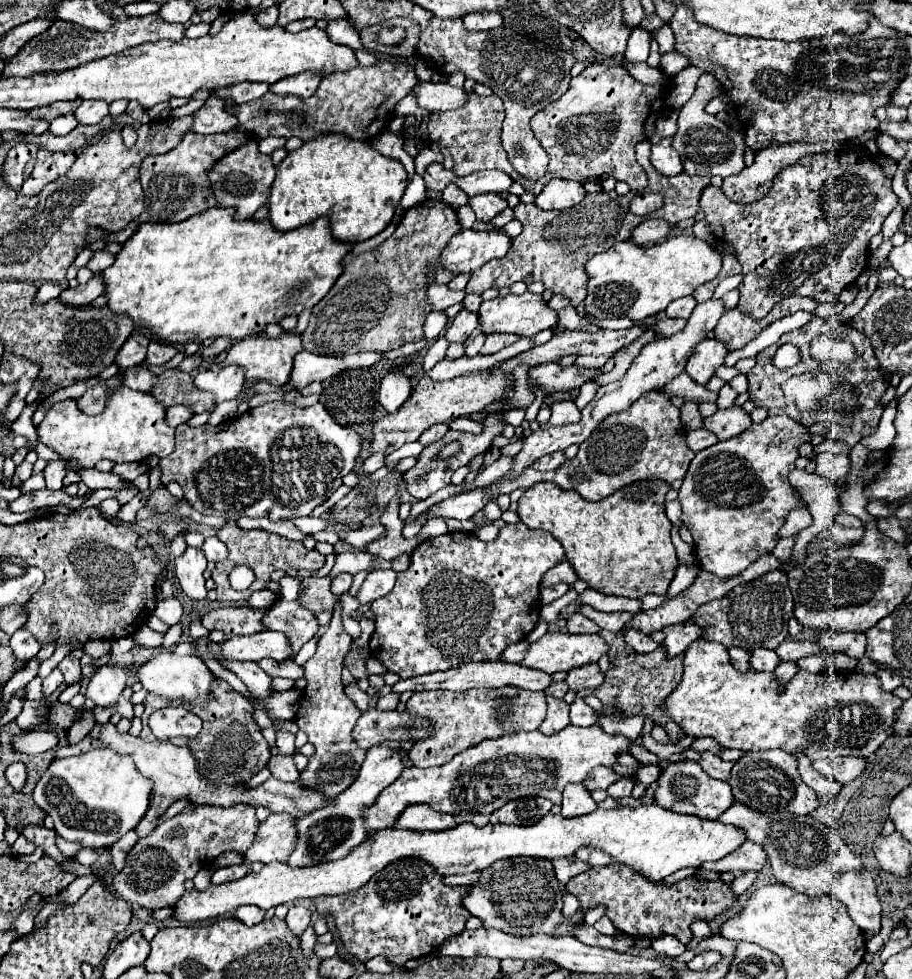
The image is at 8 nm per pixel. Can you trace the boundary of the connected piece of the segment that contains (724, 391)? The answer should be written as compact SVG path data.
M725 383L725 385L721 387L721 391L719 391L719 399L717 399L719 409L725 409L725 407L733 405L735 397L737 397L737 391L735 391L735 389L733 389L729 383Z

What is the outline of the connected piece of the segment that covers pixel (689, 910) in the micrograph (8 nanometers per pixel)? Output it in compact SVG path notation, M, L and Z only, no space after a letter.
M611 861L607 867L591 867L589 871L573 877L567 883L567 893L575 895L581 901L581 913L603 905L605 915L615 923L621 933L631 937L661 937L673 935L681 943L689 943L693 939L689 925L695 919L713 919L733 903L733 893L729 885L721 881L703 881L699 877L687 877L671 887L655 885L653 881L645 881L645 877L635 877L631 869L625 865L615 865Z

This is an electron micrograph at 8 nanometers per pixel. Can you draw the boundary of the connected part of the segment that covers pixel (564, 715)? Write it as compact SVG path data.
M547 697L547 717L543 719L539 731L545 735L553 735L569 725L569 705L563 699Z

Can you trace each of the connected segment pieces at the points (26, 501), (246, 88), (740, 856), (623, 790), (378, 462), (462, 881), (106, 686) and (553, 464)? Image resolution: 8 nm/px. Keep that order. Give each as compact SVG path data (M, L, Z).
M41 489L41 491L33 491L33 493L25 493L19 499L15 499L13 503L9 503L9 509L13 513L23 513L23 511L31 511L31 509L45 509L45 507L55 507L55 505L65 505L65 507L81 507L85 501L89 501L93 491L85 493L85 495L69 495L65 489L59 491L51 491L51 489Z
M237 83L237 85L231 85L231 87L223 87L223 89L217 89L217 97L221 99L239 99L235 103L247 103L251 99L257 99L259 95L265 95L269 91L269 85L267 83Z
M745 841L739 851L715 861L715 863L703 863L703 869L709 871L761 871L761 867L765 865L767 855L763 853L761 845L755 845L753 841Z
M621 777L619 781L615 781L609 789L607 789L607 793L611 795L611 797L627 797L627 795L631 795L631 789L633 789L633 779L631 777Z
M379 453L367 457L367 459L363 461L363 465L361 465L361 471L363 471L363 473L369 473L369 471L381 469L381 467L383 467L383 459L385 459L385 455L379 455Z
M471 873L471 875L449 875L445 877L445 885L473 885L479 879L481 873Z
M103 665L93 673L85 695L89 699L93 699L93 703L97 707L111 707L111 705L117 703L123 689L125 689L125 673L123 673L123 669Z
M555 451L555 453L549 453L549 455L545 455L545 457L539 457L539 459L533 463L533 467L539 469L539 471L553 471L553 469L557 469L559 465L563 465L565 459L567 459L567 457L565 457L563 451Z

